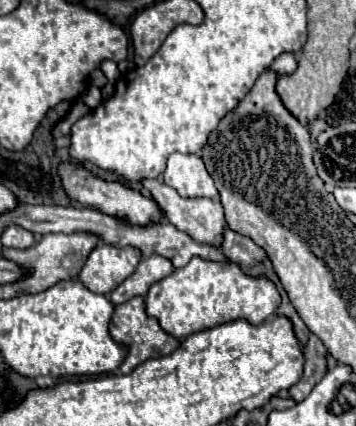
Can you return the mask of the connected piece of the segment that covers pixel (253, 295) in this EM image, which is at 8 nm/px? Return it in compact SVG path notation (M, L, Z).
M192 257L186 267L174 269L172 275L152 285L146 295L146 311L160 321L166 333L178 339L236 319L258 325L274 315L278 305L280 293L268 277L246 275L240 265L232 261L210 261L202 257Z

